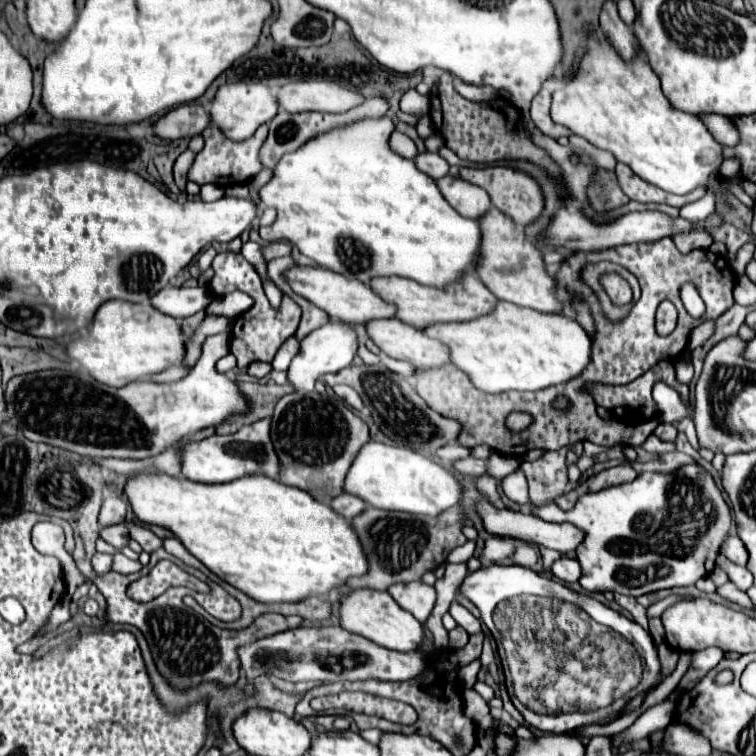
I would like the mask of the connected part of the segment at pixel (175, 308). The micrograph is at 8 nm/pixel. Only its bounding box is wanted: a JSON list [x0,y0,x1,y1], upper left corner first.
[152,286,216,318]

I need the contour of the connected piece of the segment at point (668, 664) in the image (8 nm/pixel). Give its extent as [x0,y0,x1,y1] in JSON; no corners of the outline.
[658,644,678,678]

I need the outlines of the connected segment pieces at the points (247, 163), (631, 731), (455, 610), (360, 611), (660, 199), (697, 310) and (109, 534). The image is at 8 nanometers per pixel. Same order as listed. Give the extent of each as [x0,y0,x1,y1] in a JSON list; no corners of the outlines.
[[188,126,268,186],[612,700,674,748],[450,600,482,634],[340,588,424,652],[616,164,702,206],[682,284,706,318],[100,524,130,550]]

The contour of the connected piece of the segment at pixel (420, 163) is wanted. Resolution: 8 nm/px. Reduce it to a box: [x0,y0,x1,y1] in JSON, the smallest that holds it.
[414,152,448,180]

